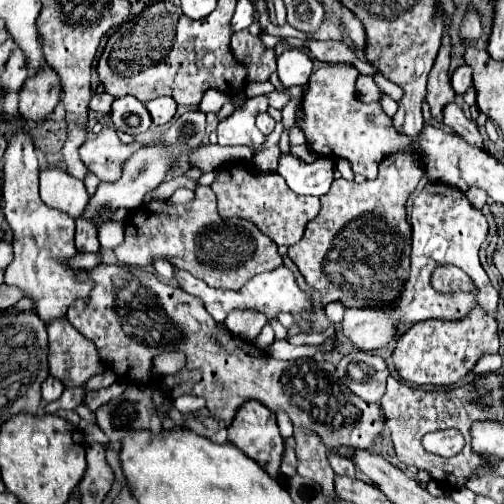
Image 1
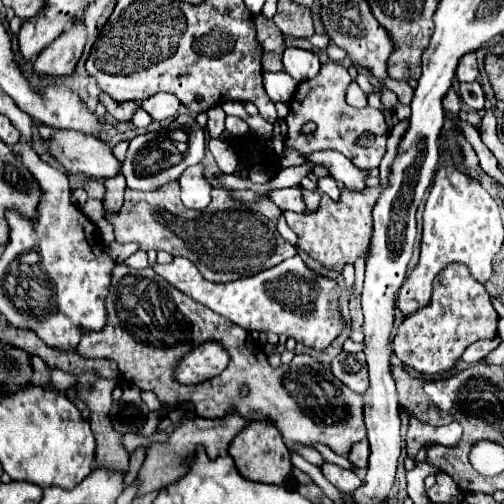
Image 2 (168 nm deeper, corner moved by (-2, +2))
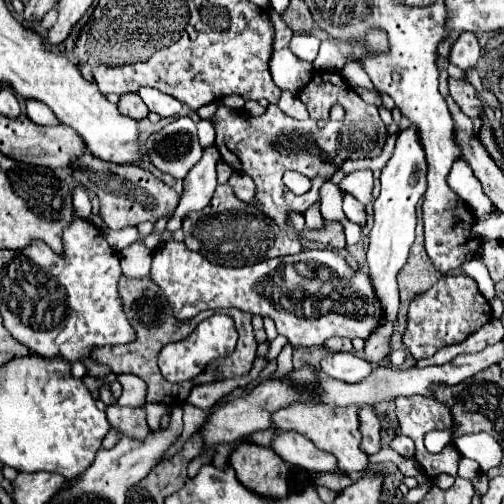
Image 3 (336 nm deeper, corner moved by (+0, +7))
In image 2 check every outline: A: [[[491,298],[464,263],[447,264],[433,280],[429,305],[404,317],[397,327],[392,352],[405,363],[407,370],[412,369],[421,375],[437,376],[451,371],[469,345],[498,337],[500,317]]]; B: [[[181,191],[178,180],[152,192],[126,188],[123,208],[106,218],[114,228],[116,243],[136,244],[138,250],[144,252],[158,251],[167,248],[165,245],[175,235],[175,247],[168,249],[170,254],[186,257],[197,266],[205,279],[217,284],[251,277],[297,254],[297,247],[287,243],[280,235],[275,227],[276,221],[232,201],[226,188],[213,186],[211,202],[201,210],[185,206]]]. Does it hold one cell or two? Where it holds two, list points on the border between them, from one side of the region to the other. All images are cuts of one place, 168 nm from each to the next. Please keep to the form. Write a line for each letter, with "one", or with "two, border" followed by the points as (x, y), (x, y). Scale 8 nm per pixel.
A: one
B: one

